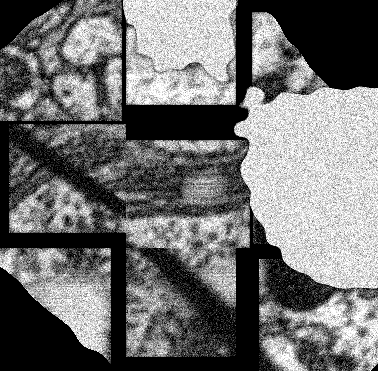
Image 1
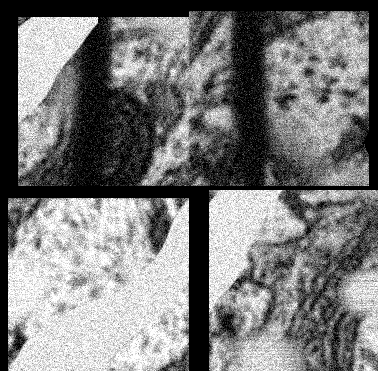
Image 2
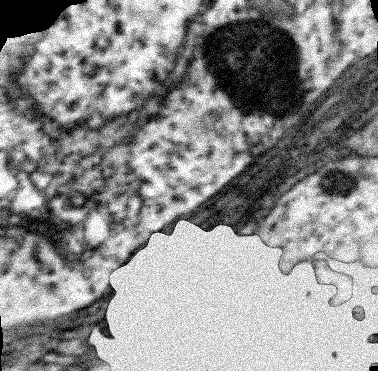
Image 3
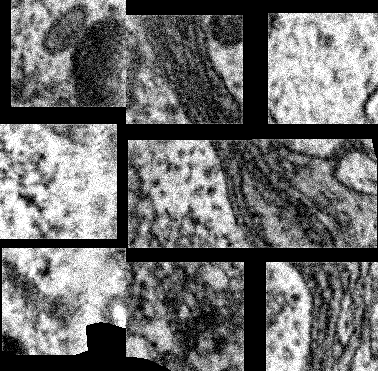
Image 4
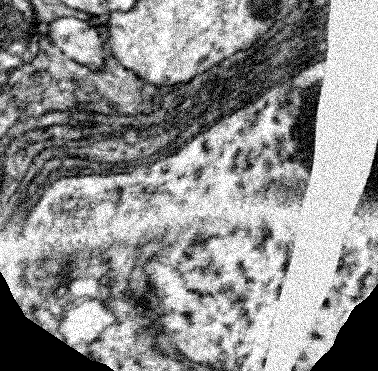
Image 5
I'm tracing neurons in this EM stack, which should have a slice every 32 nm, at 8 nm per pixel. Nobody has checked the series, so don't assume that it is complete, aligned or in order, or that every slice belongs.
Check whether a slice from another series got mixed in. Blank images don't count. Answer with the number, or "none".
none

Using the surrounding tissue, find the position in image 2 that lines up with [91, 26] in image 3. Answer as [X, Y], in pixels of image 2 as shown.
[342, 100]

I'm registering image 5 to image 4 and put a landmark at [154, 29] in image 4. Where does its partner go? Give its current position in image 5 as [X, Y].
[313, 54]

